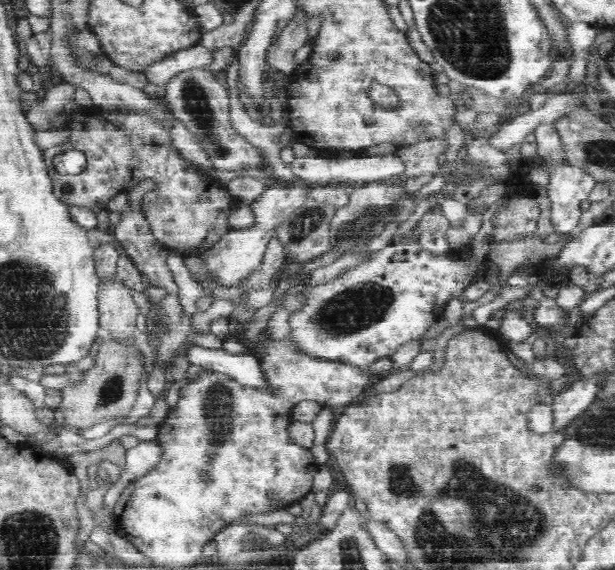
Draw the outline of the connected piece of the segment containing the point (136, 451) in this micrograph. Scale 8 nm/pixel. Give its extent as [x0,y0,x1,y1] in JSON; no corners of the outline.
[105,440,161,502]

